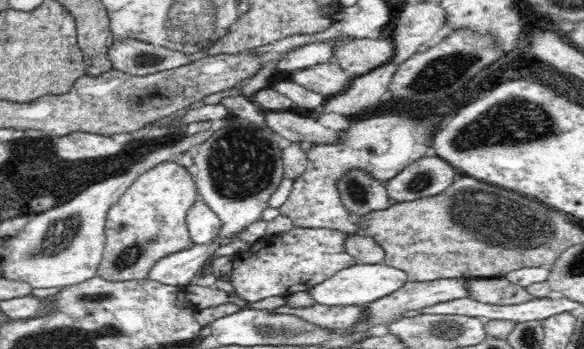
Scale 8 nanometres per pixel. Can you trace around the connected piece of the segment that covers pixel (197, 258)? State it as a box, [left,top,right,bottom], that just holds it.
[147,244,213,287]

